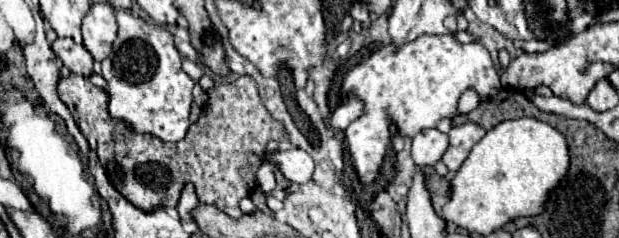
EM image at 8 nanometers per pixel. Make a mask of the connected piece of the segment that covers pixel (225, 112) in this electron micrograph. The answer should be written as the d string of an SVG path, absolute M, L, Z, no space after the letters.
M71 74L69 78L61 78L61 82L59 82L59 96L67 104L71 114L75 116L79 130L83 132L83 136L87 140L93 138L97 142L95 152L99 156L101 166L105 168L105 172L109 176L109 182L133 206L137 206L143 212L153 212L155 208L161 208L161 206L175 208L185 184L193 184L195 194L201 204L213 204L219 210L223 210L225 214L239 218L239 216L243 216L243 212L239 208L239 200L249 196L255 190L255 186L257 186L255 174L259 170L259 164L265 158L267 144L271 140L281 140L283 136L287 136L287 130L265 108L265 104L259 98L257 84L251 76L241 76L233 84L215 84L213 88L207 90L207 94L209 94L209 100L205 106L207 112L199 114L199 120L195 124L191 124L183 142L167 144L155 136L131 132L131 128L127 128L127 124L123 124L123 120L111 118L107 112L107 100L109 100L107 92L97 88L89 78Z

